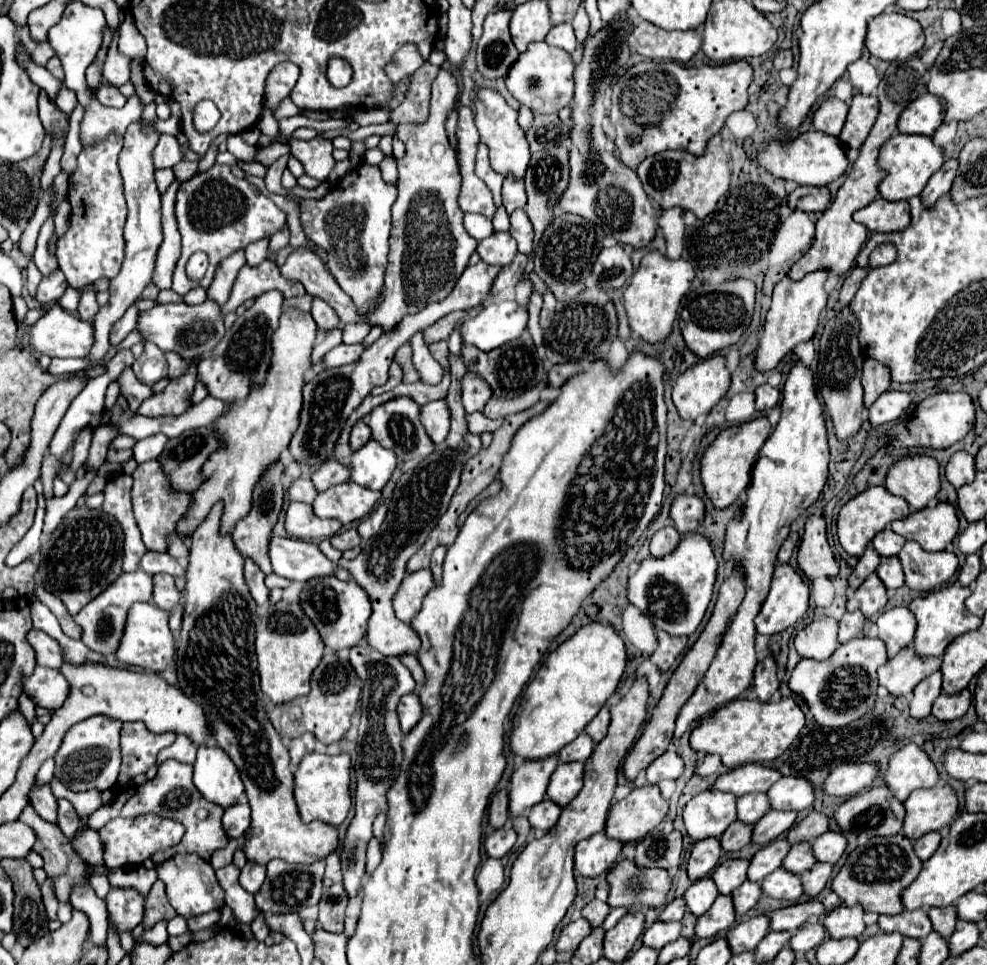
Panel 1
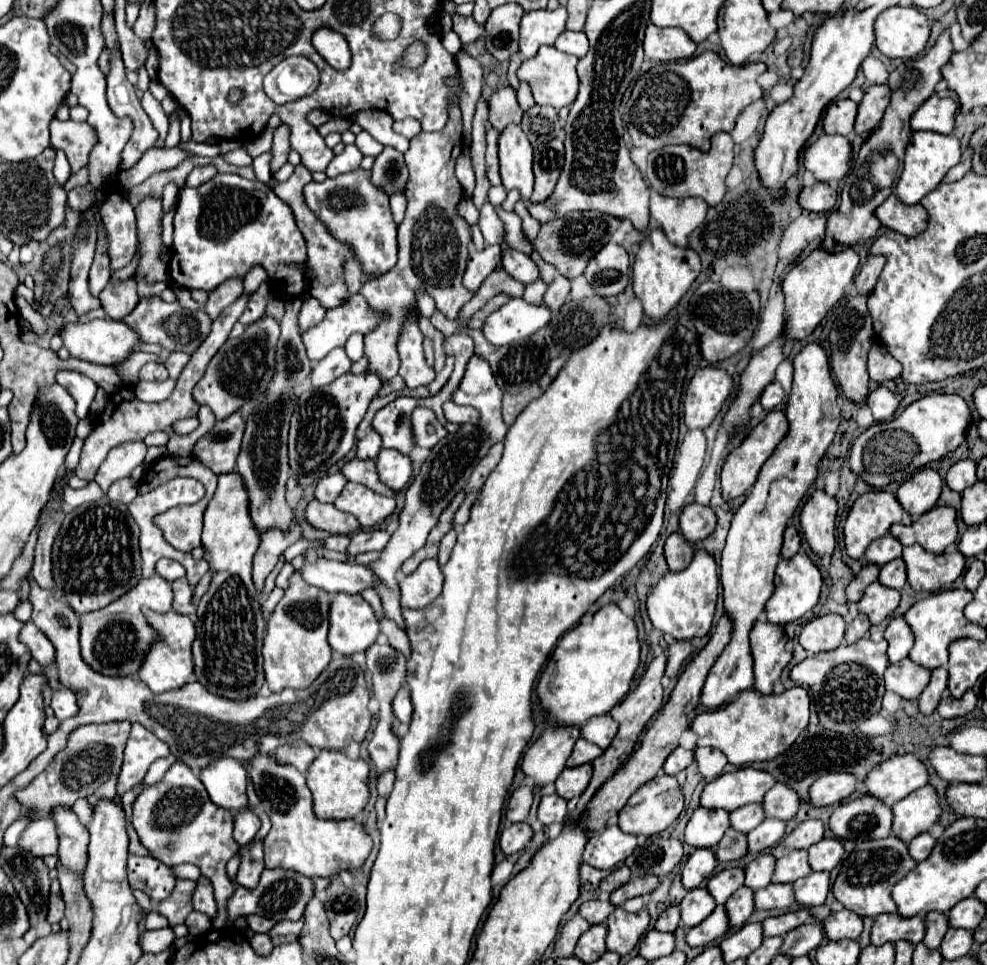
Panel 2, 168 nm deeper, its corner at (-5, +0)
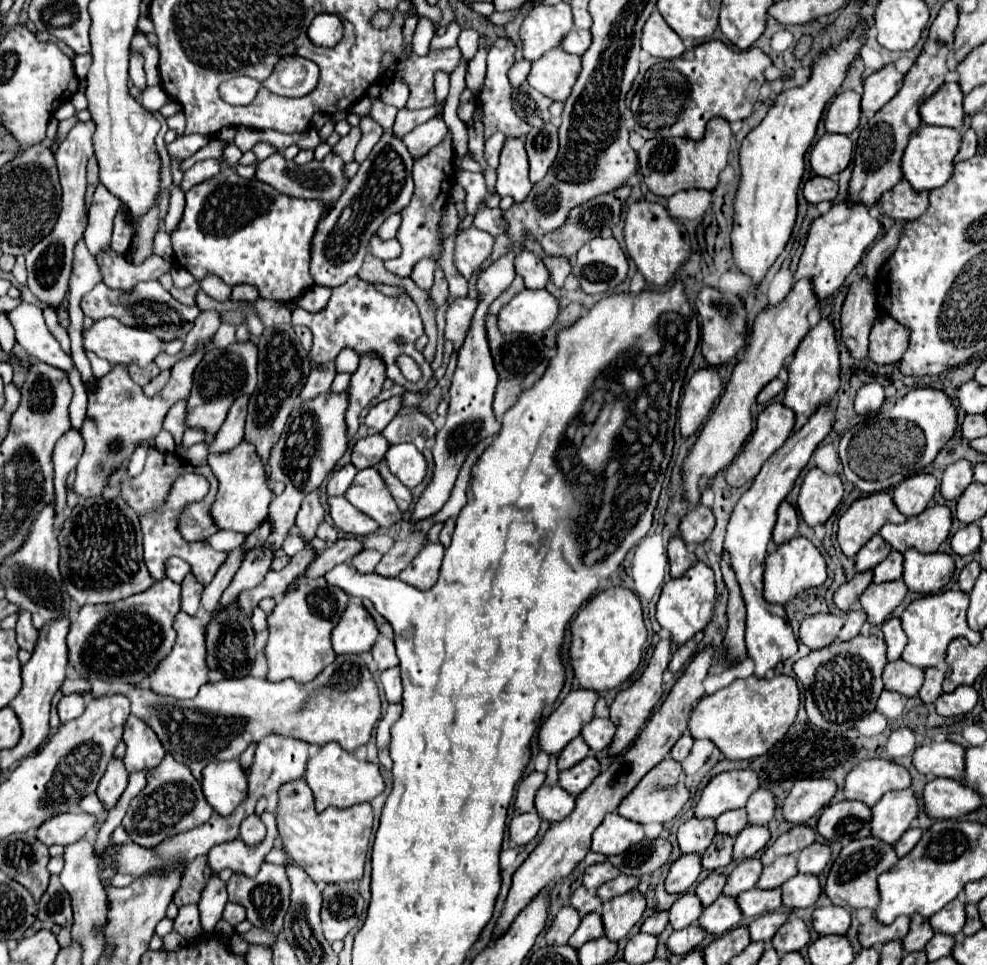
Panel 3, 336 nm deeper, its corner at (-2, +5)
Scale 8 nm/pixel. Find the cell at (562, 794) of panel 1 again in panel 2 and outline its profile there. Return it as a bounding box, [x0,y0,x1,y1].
[556,763,592,801]

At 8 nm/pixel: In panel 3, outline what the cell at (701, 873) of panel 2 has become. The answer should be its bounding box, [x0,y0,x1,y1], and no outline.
[665,854,703,894]

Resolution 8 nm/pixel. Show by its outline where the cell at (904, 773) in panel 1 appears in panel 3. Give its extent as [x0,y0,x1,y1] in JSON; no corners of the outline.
[843,760,909,806]

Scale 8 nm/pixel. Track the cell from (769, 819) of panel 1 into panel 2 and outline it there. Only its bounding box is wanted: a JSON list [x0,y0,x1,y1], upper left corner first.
[748,819,786,853]

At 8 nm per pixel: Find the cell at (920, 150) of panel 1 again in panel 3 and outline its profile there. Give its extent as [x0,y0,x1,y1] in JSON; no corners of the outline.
[903,124,961,192]

